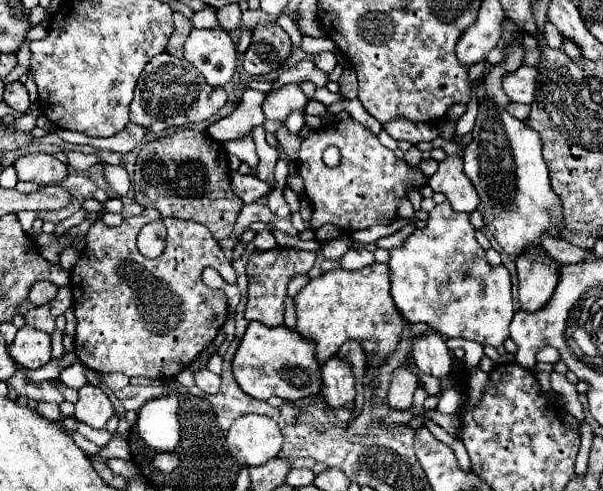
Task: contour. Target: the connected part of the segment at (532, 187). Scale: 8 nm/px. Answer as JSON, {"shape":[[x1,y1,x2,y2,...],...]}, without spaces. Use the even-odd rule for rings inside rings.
{"shape":[[514,42,510,50,504,48,504,54,506,60,494,66,484,80,486,100,480,102,472,142,464,148,464,172,480,196,478,210,484,218,484,226,494,234,510,258,518,258,530,250,542,250,544,234,560,238,564,210,560,198,550,188,548,166,542,158,542,142,538,134,504,110,510,100,500,84,502,74,522,66,524,52,520,42]]}

